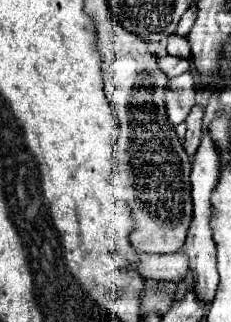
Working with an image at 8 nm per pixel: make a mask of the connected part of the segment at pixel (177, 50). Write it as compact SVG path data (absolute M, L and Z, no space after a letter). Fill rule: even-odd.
M177 34L171 36L171 38L167 40L167 54L173 54L173 56L179 56L179 58L189 60L189 58L191 58L191 52L189 52L187 40L181 38L181 36L177 36Z

